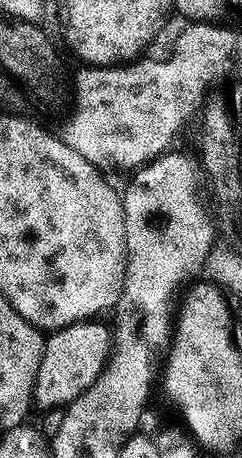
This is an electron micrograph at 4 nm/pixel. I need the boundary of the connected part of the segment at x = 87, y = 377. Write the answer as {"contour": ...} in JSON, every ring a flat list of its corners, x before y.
{"contour":[[87,320,52,332,44,340,41,367,34,389,34,404,43,411,56,410,71,403,96,383,110,362,111,333,98,320]]}

